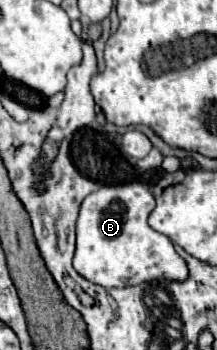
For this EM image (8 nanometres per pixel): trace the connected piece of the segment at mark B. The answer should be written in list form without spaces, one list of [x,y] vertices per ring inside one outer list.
[[[131,182],[123,186],[103,186],[97,192],[91,192],[79,210],[77,218],[77,248],[73,256],[73,268],[89,282],[105,286],[105,288],[125,288],[125,286],[137,286],[151,280],[165,280],[165,282],[183,282],[189,276],[187,262],[175,252],[173,242],[157,234],[149,224],[147,218],[155,208],[155,198],[149,192],[149,186],[145,182]]]

